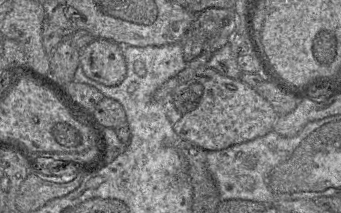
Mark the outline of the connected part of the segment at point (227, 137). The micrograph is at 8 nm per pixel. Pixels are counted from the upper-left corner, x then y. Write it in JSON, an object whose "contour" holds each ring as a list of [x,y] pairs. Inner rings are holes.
{"contour":[[[207,65],[198,68],[186,67],[177,77],[180,84],[198,82],[203,85],[203,94],[197,107],[183,114],[181,120],[173,125],[174,131],[182,140],[190,141],[205,151],[217,151],[273,131],[279,115],[265,98],[240,79],[226,77]]]}

